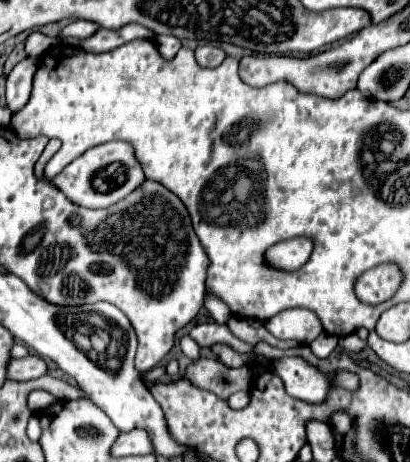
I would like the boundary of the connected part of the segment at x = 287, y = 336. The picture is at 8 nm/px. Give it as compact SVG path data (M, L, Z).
M291 308L275 314L271 320L265 322L265 328L281 340L297 340L301 344L311 344L323 327L313 312L305 308Z

